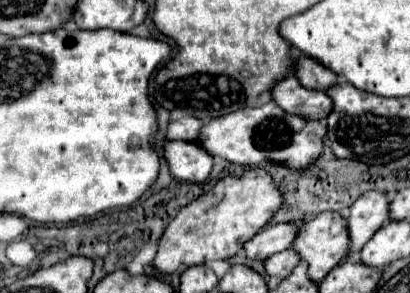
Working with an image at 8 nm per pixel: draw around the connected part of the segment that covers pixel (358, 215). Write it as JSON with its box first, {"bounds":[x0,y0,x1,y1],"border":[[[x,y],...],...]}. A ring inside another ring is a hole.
{"bounds":[347,190,389,258],"border":[[[367,190],[365,194],[361,194],[361,198],[357,198],[347,218],[351,234],[349,258],[353,258],[355,252],[361,250],[365,242],[371,240],[371,236],[389,220],[387,210],[389,210],[389,200],[385,192]]]}

